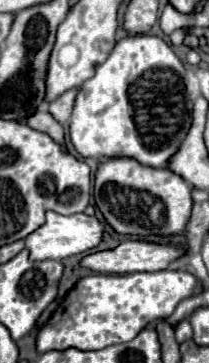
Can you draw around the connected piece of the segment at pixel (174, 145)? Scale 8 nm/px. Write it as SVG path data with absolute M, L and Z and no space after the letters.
M159 37L121 39L93 79L85 81L71 115L71 141L81 157L131 157L149 167L167 167L193 123L193 101L185 87L185 67Z

